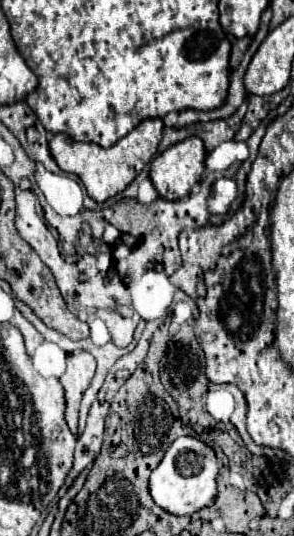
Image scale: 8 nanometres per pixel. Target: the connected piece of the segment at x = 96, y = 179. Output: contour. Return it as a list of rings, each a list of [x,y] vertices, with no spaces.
[[[161,118],[143,120],[127,136],[123,136],[109,148],[101,148],[99,144],[93,142],[77,142],[67,134],[59,132],[53,134],[53,138],[49,140],[49,150],[63,172],[71,172],[81,178],[81,182],[87,188],[87,194],[93,200],[105,202],[109,196],[115,196],[117,192],[125,190],[135,180],[135,176],[145,168],[145,164],[157,152],[157,146],[161,142],[161,130],[163,130]]]

